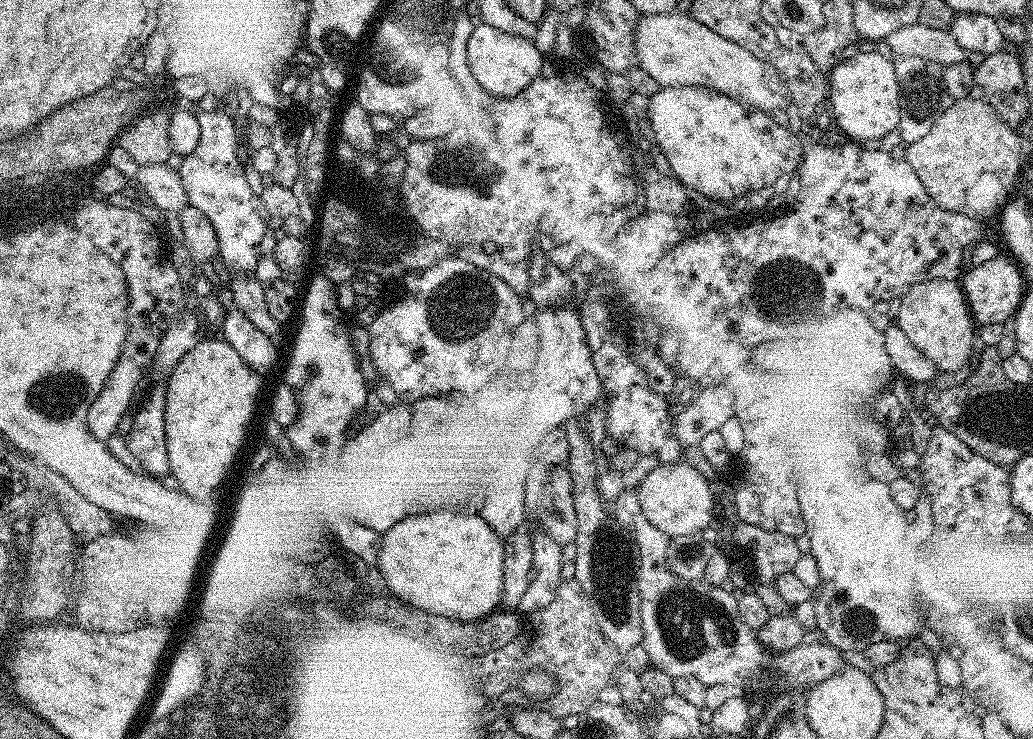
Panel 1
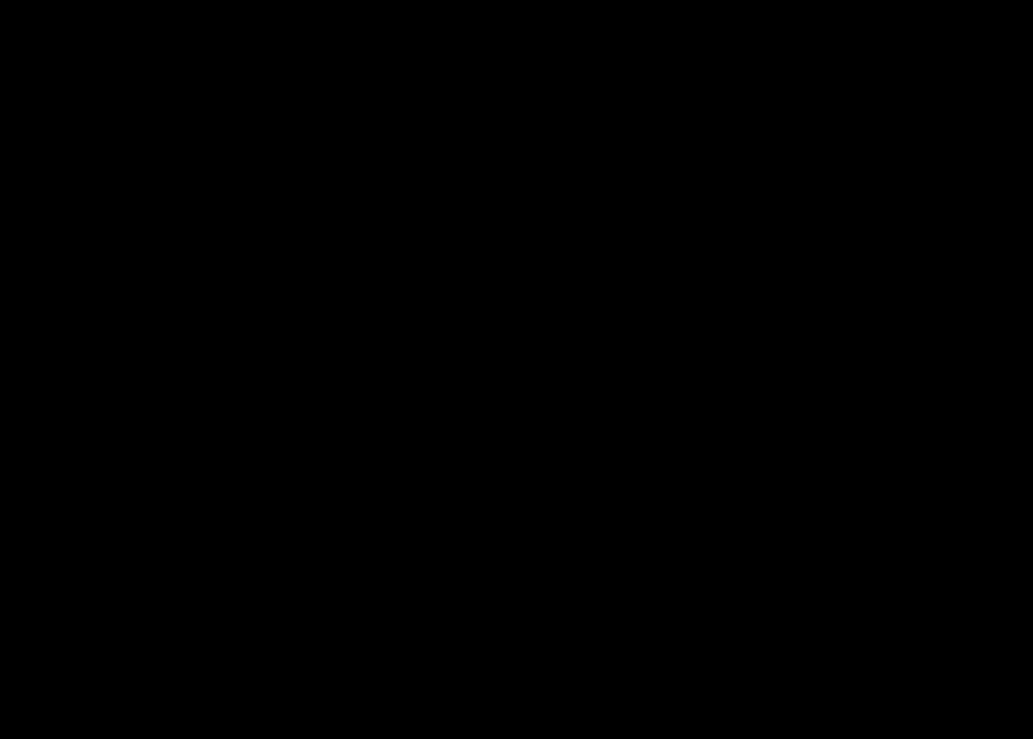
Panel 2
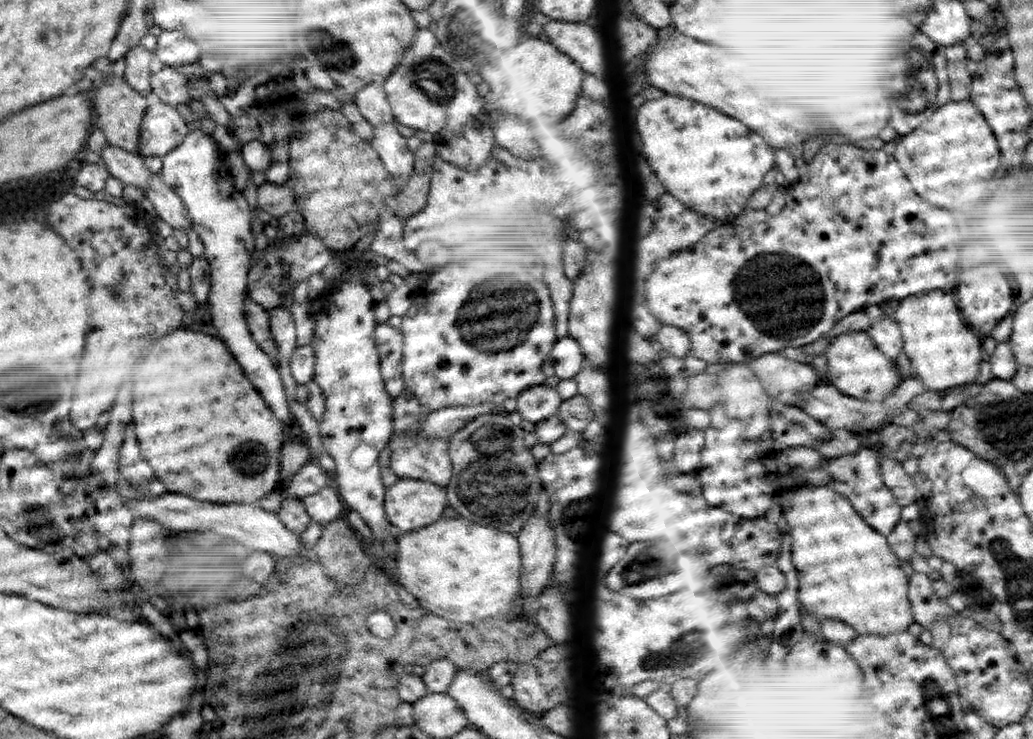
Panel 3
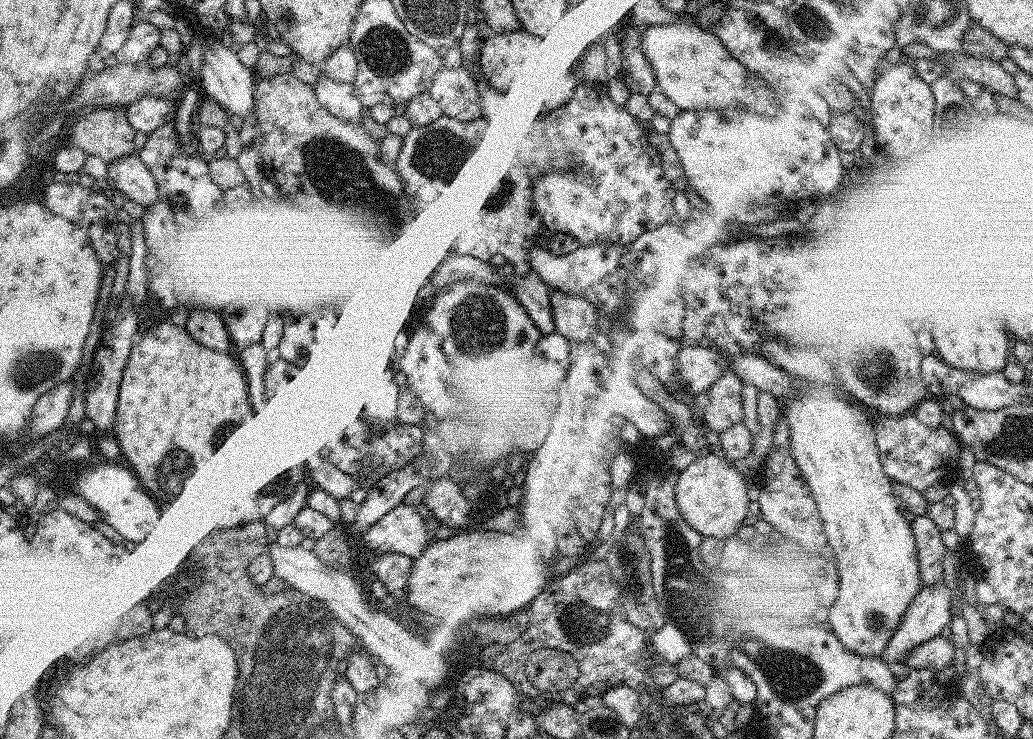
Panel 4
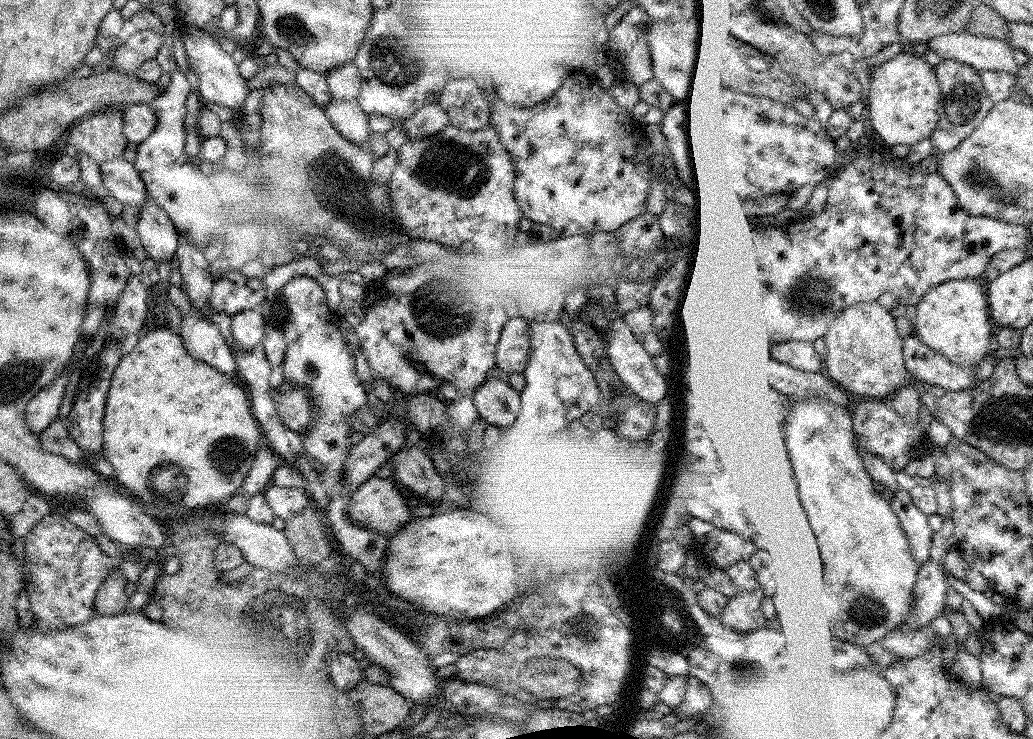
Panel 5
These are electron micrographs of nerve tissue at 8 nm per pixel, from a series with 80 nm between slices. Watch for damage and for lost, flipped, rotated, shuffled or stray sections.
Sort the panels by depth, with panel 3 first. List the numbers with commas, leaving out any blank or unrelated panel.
3, 1, 5, 4

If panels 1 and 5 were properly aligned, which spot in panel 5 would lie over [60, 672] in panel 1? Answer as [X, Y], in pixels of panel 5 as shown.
[19, 659]

